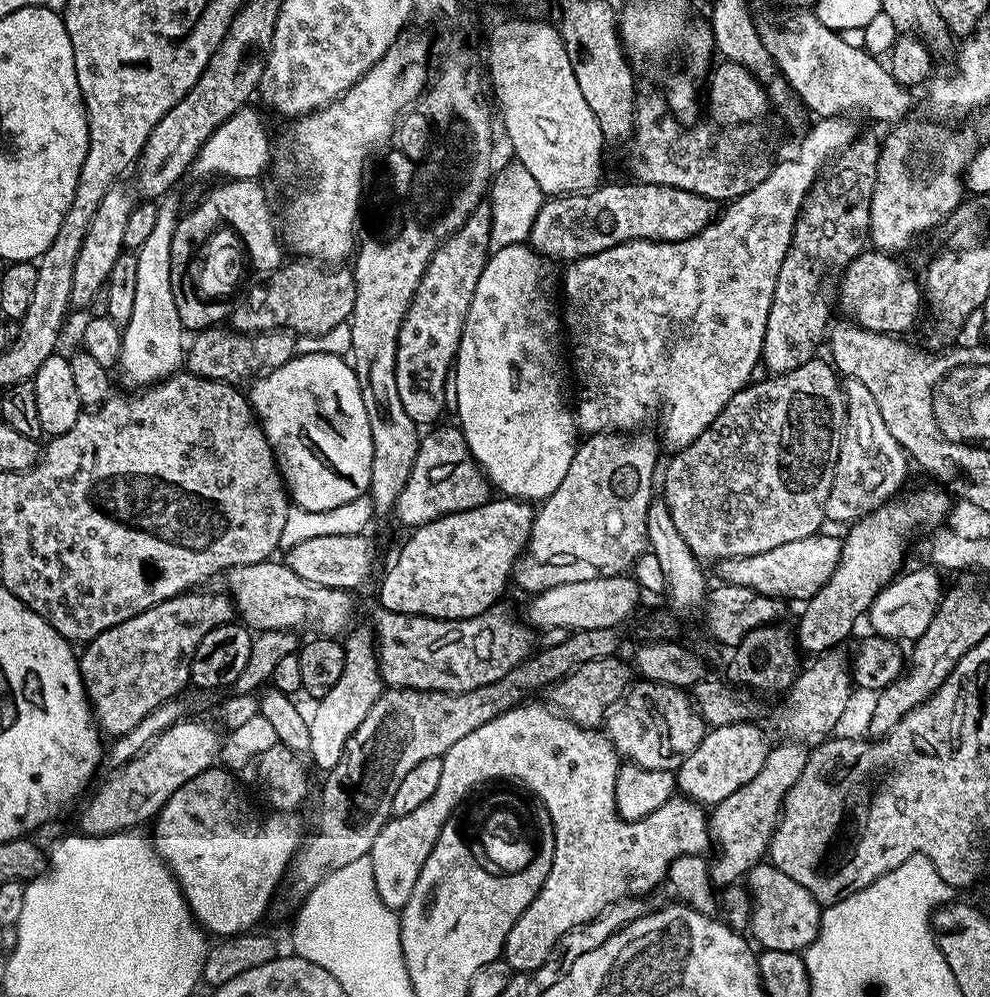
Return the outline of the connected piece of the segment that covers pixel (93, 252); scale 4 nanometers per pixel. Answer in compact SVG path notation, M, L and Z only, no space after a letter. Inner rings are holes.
M123 186L111 188L102 198L98 211L90 221L86 238L82 238L82 250L78 250L78 262L74 262L74 286L70 290L73 309L87 309L91 305L94 294L98 294L98 290L102 290L107 285L110 270L114 270L114 262L118 262L120 253L125 251L126 222L134 207L133 193L129 192Z

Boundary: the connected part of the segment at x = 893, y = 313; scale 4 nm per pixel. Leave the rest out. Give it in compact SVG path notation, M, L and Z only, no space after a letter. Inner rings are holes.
M866 250L854 258L838 280L840 308L849 321L871 332L908 334L922 316L922 288L895 255L879 250Z

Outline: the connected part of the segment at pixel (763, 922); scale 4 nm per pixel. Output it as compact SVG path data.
M770 862L755 864L747 874L746 887L754 901L750 933L751 939L761 949L770 951L788 951L803 953L809 948L820 933L820 913L822 905L806 890L806 886L798 886L794 878L782 874Z

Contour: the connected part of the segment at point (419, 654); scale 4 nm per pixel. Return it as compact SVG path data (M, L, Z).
M489 610L465 620L436 620L432 616L403 616L397 612L377 611L374 635L378 641L380 677L385 685L417 688L423 692L469 692L505 679L512 668L528 659L533 651L534 636L532 640L533 629L527 623L519 624L514 617L496 611Z

